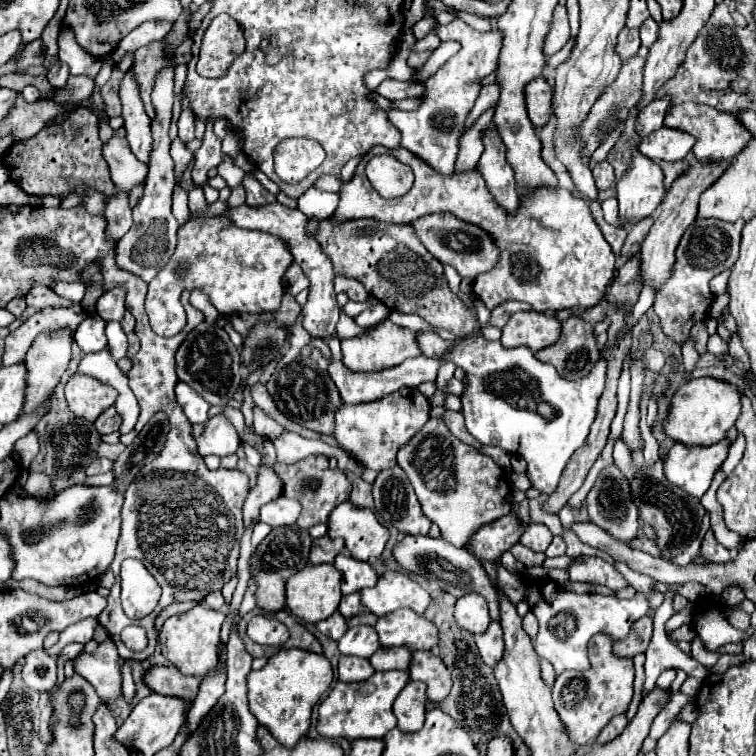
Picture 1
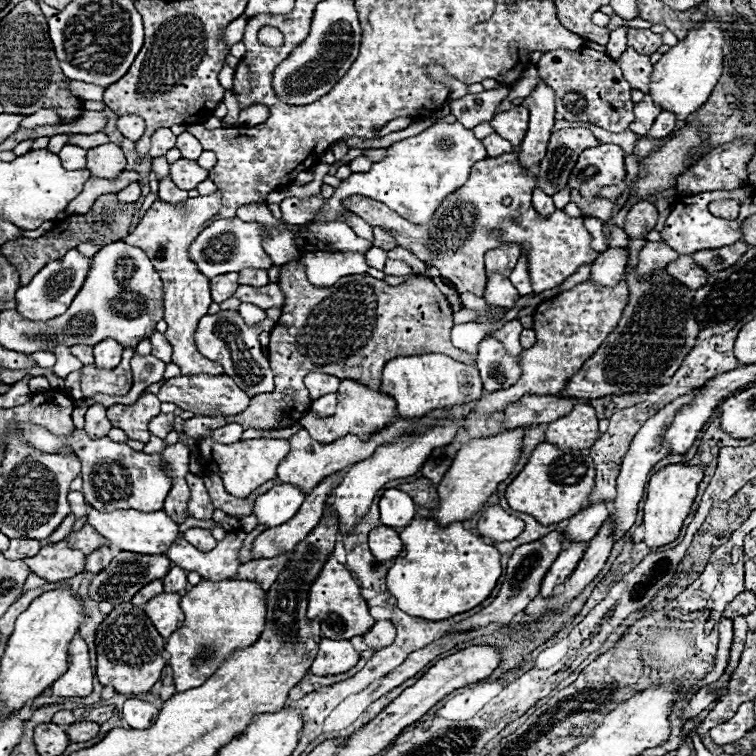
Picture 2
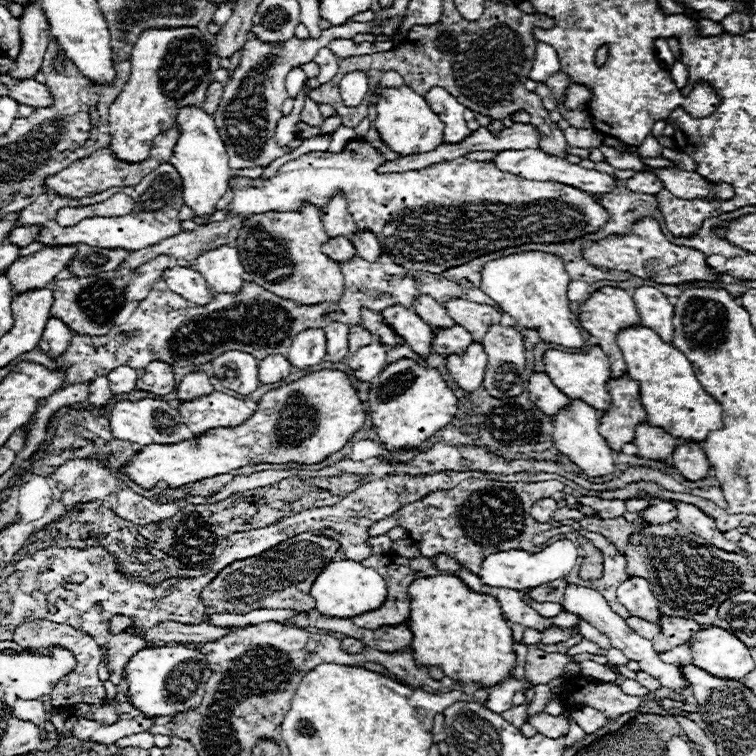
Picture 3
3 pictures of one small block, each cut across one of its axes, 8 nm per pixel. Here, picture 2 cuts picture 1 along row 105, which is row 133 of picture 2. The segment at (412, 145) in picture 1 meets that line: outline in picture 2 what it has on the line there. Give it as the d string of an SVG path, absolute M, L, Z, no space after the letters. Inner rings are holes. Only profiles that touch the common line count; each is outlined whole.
M436 122L434 126L426 128L422 134L400 140L388 148L388 156L376 164L368 172L350 174L350 178L342 180L334 194L324 200L324 206L318 210L314 222L334 222L340 220L348 210L342 204L346 198L360 194L378 202L384 202L402 218L422 226L428 224L436 208L442 200L458 190L462 182L468 180L468 172L474 162L488 158L486 148L474 136L472 130L464 128L460 122L446 124Z

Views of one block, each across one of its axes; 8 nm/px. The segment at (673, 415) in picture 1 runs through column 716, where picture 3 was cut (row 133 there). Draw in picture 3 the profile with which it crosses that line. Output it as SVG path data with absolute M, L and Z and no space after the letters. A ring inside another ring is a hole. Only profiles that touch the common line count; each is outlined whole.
M410 86L400 88L384 88L382 94L376 98L376 118L374 128L380 132L380 138L398 154L410 156L420 152L430 152L440 146L442 140L442 120L436 112L432 112L430 104L424 96L416 94Z

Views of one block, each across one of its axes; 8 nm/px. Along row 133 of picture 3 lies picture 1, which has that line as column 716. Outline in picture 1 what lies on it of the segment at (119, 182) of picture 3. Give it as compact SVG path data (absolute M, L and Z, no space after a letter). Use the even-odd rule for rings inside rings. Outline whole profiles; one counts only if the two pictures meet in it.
M728 162L724 164L694 164L690 166L690 170L686 170L686 174L682 174L682 178L678 178L674 182L674 186L666 192L660 208L658 208L658 218L654 220L648 236L644 238L642 250L640 250L640 258L642 258L642 272L644 272L644 280L646 284L652 284L654 288L658 288L670 274L672 264L674 264L674 250L684 234L684 230L696 220L698 214L698 198L700 192L704 192L706 188L712 186L712 182L716 182L722 174L722 170L728 166Z

